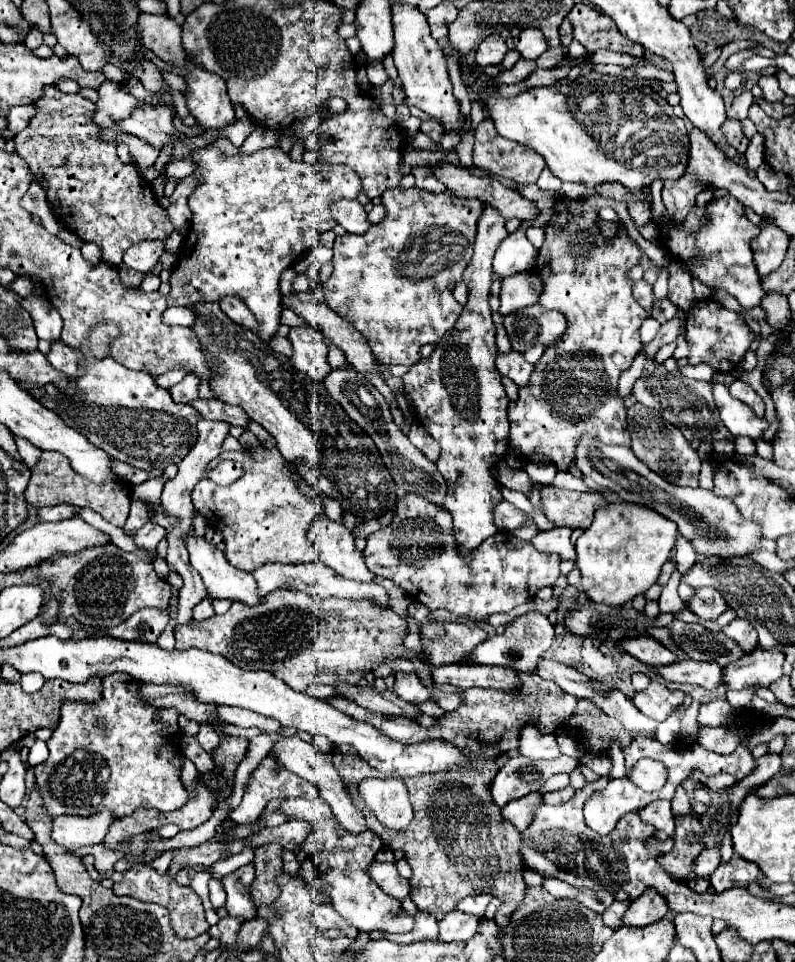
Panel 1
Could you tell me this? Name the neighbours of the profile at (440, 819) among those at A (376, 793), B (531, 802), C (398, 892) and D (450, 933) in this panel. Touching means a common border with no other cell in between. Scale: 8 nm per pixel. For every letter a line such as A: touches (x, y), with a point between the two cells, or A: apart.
A: touches (412, 810)
B: touches (508, 821)
C: touches (409, 887)
D: touches (447, 914)

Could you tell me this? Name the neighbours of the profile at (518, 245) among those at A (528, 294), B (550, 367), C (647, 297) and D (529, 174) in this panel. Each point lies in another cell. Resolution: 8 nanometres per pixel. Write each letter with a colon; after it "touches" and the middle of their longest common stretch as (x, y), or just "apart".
A: touches (518, 273)
B: touches (535, 259)
C: apart
D: apart

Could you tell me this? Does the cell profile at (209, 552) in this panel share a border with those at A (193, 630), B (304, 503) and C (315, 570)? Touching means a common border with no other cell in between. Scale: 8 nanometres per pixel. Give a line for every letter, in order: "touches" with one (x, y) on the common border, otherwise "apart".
A: touches (249, 605)
B: touches (234, 565)
C: touches (257, 584)

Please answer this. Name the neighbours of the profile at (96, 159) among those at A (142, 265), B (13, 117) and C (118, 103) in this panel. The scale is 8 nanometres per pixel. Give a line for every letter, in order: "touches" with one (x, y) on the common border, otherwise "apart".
A: touches (138, 243)
B: touches (29, 121)
C: touches (93, 118)

